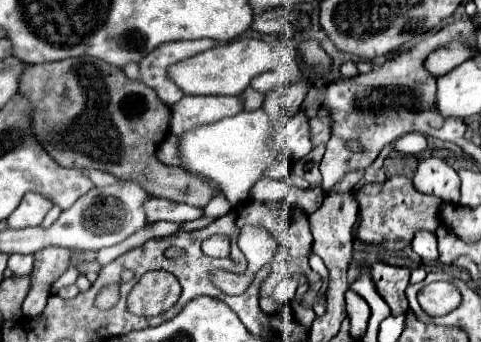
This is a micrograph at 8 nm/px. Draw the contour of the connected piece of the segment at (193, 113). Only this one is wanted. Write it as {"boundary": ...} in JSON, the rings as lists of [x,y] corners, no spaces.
{"boundary":[[[183,96],[177,104],[171,106],[171,132],[181,136],[185,130],[193,130],[203,124],[213,124],[225,116],[235,116],[243,110],[239,96]]]}

